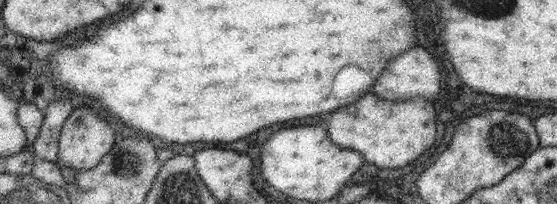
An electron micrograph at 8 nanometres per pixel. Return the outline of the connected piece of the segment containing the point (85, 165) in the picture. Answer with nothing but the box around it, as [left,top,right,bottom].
[57,106,115,171]

